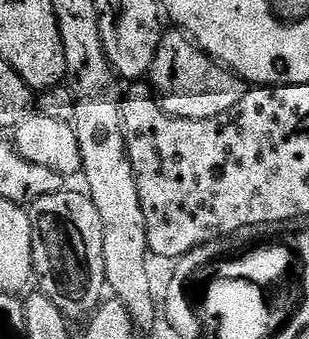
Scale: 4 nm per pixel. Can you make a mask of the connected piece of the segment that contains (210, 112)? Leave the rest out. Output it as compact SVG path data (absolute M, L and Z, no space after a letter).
M171 28L164 33L157 48L157 56L151 65L149 85L154 97L162 110L174 118L185 120L209 120L219 118L222 114L228 114L234 106L239 104L245 93L245 83L238 74L231 73L226 66L215 61L211 55L199 49L182 30Z

